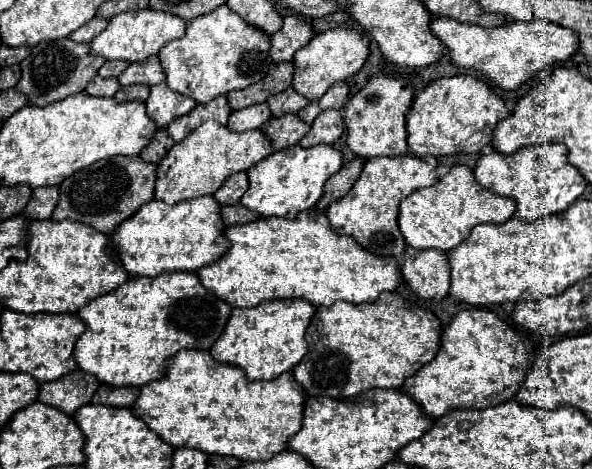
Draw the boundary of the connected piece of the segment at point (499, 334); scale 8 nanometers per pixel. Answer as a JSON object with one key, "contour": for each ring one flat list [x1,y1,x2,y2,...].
{"contour":[[486,309,460,311,442,331,436,357,400,387,420,405,424,415,436,419,450,409,484,409,510,401,530,368,533,345,521,331,512,329]]}

